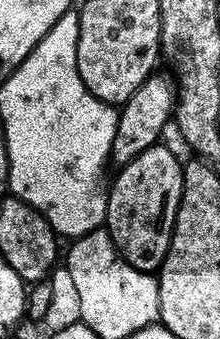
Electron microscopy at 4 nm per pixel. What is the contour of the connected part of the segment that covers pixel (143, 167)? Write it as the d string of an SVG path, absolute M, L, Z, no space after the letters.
M159 142L132 158L132 162L121 165L114 185L109 185L104 227L118 253L136 270L157 273L168 254L182 197L183 167L183 161L177 160L174 152Z

